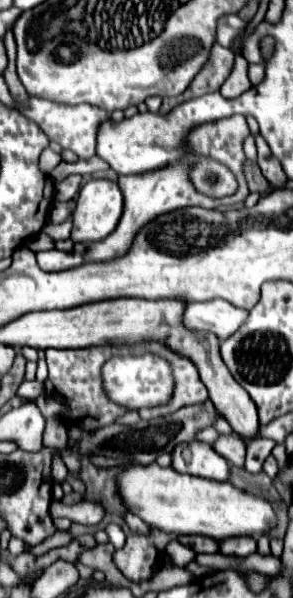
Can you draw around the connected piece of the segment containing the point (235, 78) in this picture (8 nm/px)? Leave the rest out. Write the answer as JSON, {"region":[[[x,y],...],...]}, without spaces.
{"region":[[[235,55],[233,71],[231,71],[231,75],[227,77],[227,81],[221,87],[223,97],[227,97],[227,99],[239,97],[241,93],[245,93],[251,87],[249,77],[247,77],[247,69],[249,69],[249,63],[241,55]]]}

